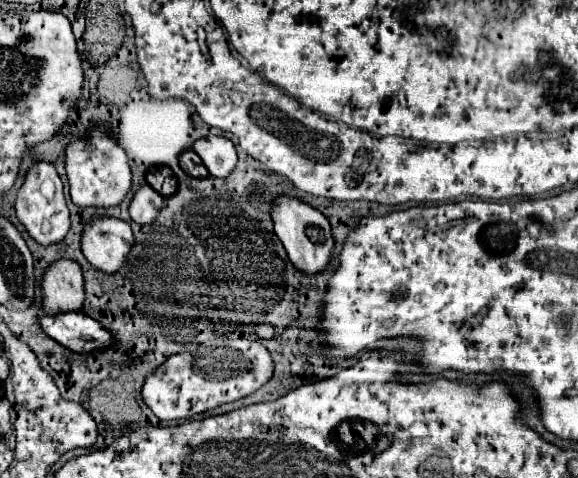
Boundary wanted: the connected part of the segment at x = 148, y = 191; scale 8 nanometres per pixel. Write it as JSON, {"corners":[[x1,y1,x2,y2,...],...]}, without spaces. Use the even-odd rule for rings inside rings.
{"corners":[[142,185,130,203,130,217,138,225,150,225,160,215,162,205,164,197,156,193,150,185]]}

